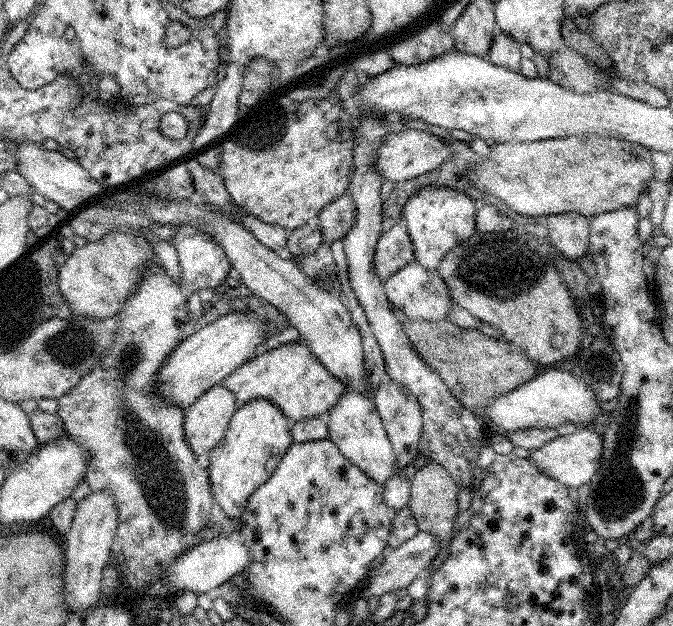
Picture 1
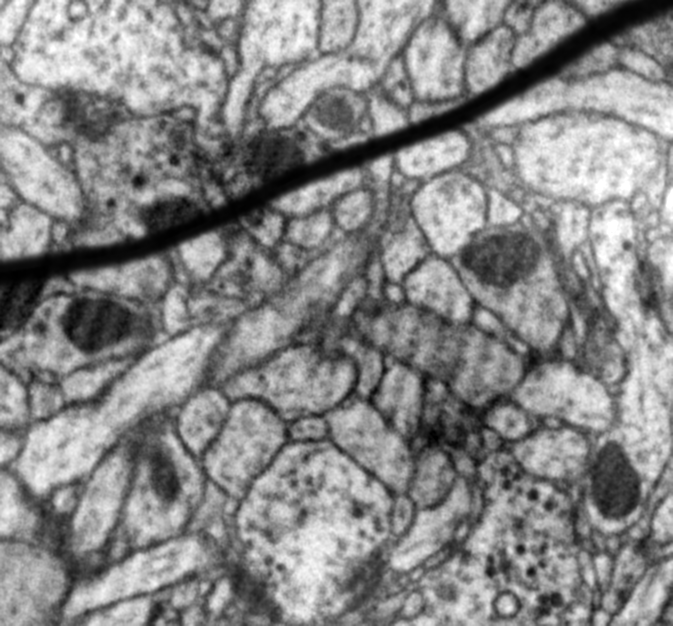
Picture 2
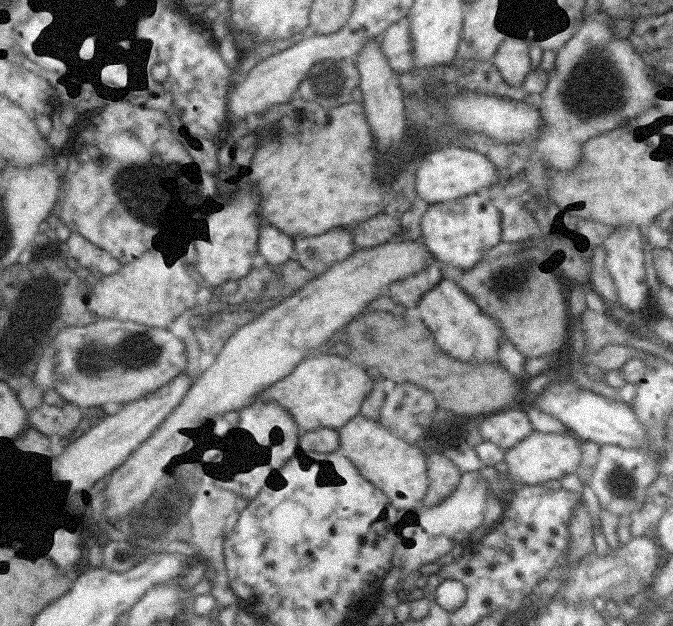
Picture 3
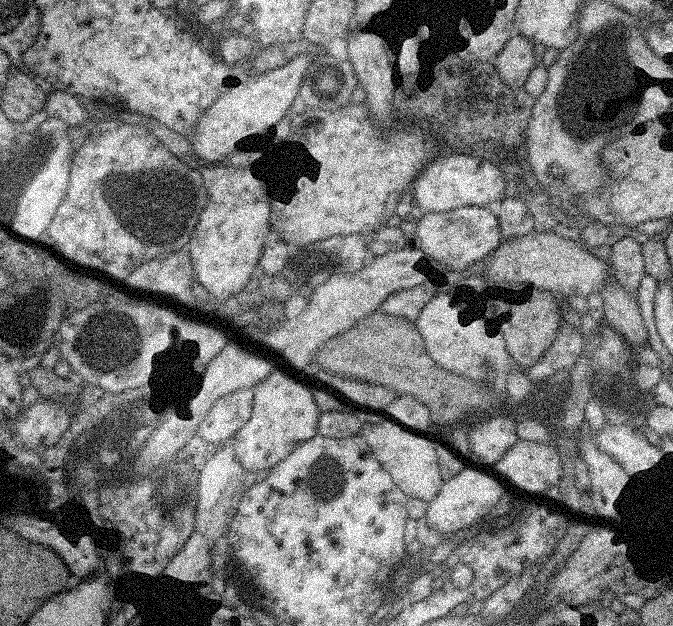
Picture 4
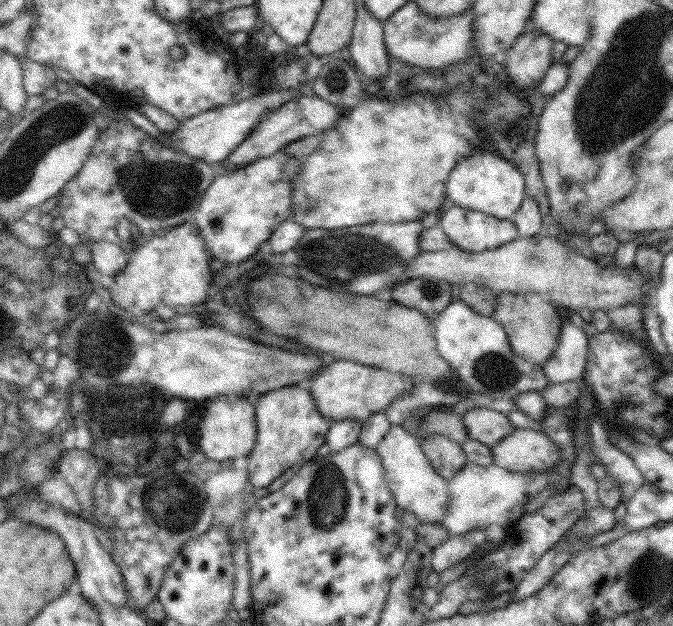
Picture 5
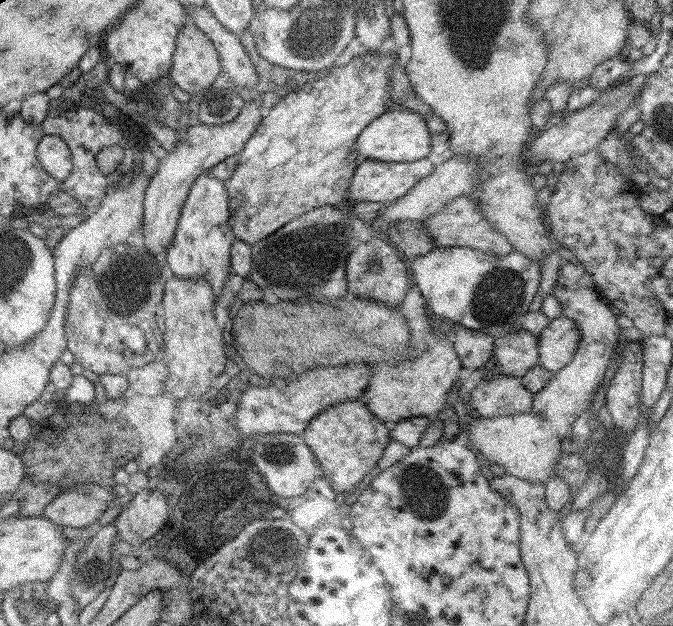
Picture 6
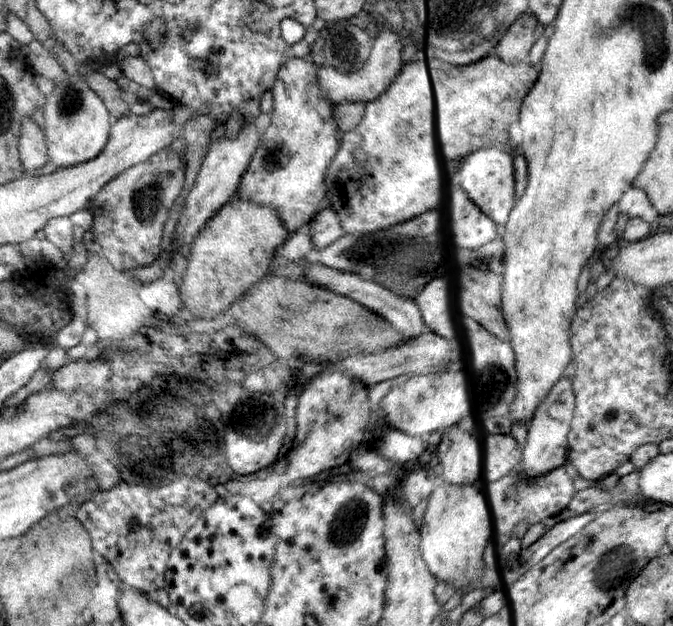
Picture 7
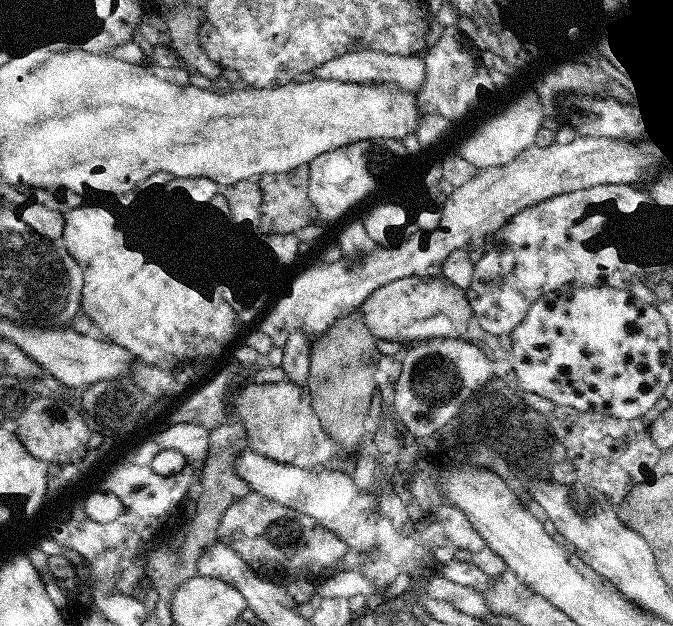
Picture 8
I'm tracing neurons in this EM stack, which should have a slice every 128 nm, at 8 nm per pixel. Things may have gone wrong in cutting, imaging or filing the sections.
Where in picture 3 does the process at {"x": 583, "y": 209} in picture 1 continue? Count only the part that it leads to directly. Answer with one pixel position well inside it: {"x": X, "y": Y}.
{"x": 624, "y": 180}

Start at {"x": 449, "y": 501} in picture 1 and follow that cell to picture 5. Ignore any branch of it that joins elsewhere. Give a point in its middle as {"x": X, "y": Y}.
{"x": 446, "y": 455}

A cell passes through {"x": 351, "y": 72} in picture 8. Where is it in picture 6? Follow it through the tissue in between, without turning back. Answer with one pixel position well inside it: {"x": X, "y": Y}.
{"x": 569, "y": 393}

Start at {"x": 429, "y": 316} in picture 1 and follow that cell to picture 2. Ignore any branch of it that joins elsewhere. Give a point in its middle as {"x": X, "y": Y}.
{"x": 435, "y": 285}

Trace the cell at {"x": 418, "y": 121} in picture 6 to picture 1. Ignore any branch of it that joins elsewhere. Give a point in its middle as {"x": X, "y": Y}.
{"x": 410, "y": 154}

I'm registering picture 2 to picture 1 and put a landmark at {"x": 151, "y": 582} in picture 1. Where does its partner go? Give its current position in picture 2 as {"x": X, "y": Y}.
{"x": 149, "y": 575}

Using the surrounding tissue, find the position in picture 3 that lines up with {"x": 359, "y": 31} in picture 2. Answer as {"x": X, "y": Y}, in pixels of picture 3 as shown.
{"x": 352, "y": 12}

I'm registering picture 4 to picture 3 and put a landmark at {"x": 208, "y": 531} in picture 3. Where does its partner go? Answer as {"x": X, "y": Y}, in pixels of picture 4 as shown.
{"x": 213, "y": 520}

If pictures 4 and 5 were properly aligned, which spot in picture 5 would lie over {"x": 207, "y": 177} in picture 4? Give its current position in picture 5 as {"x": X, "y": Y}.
{"x": 212, "y": 169}

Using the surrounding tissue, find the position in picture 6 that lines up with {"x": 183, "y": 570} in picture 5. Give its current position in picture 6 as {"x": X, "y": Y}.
{"x": 313, "y": 607}

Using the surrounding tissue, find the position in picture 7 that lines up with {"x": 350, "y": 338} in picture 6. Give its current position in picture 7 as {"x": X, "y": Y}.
{"x": 389, "y": 337}

